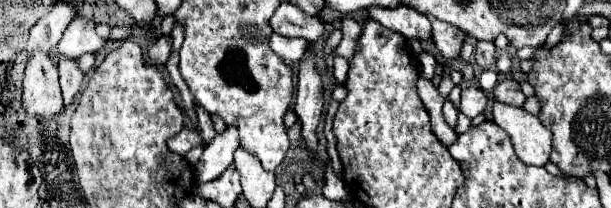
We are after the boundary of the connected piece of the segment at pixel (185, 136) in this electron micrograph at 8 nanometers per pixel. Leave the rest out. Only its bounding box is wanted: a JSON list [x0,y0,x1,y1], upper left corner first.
[168,128,206,154]

